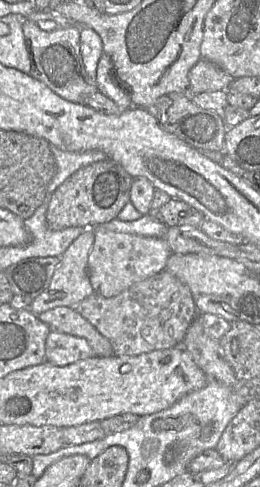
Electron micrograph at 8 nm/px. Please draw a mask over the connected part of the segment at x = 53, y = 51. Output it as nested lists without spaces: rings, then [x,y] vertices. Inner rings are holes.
[[[23,21],[23,34],[31,61],[30,75],[44,84],[63,99],[84,104],[85,99],[98,91],[96,80],[86,72],[80,48],[80,29],[85,26],[51,31],[41,29],[35,22]]]

